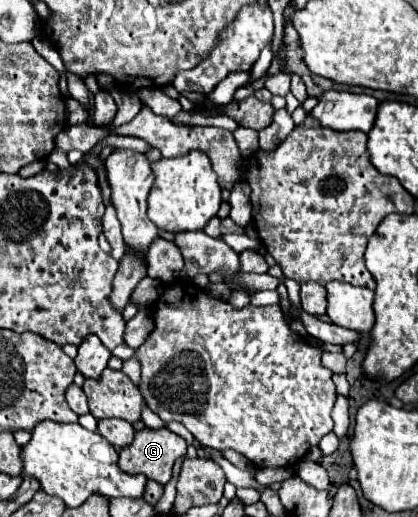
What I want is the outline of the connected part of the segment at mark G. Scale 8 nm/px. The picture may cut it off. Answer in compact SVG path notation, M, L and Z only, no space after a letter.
M142 429L134 435L132 445L120 451L118 467L128 475L146 475L166 485L172 479L176 459L186 455L186 441L168 429Z

